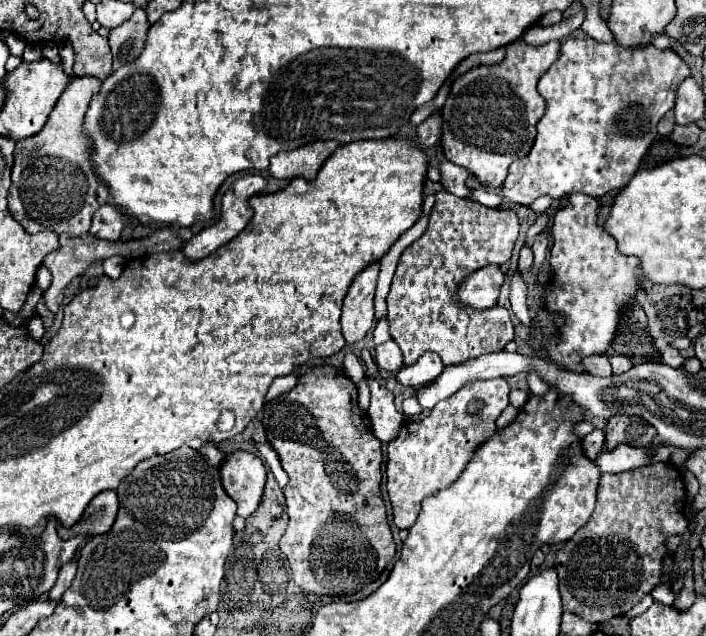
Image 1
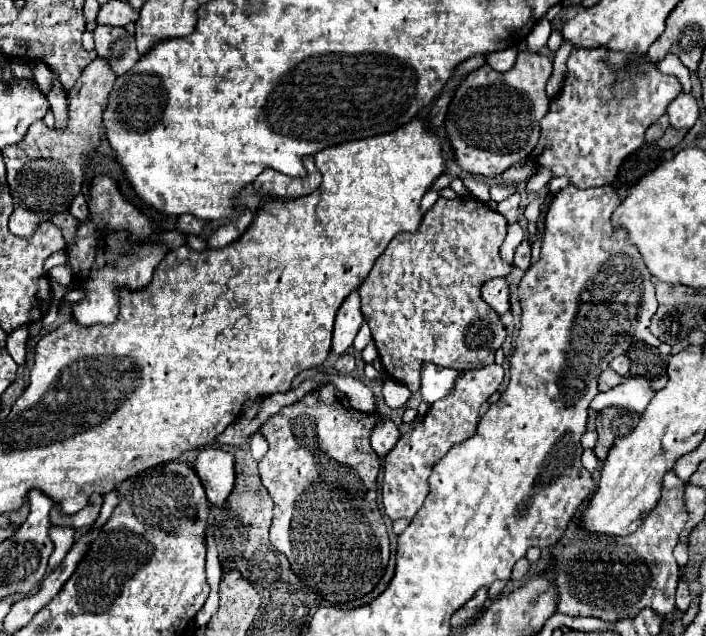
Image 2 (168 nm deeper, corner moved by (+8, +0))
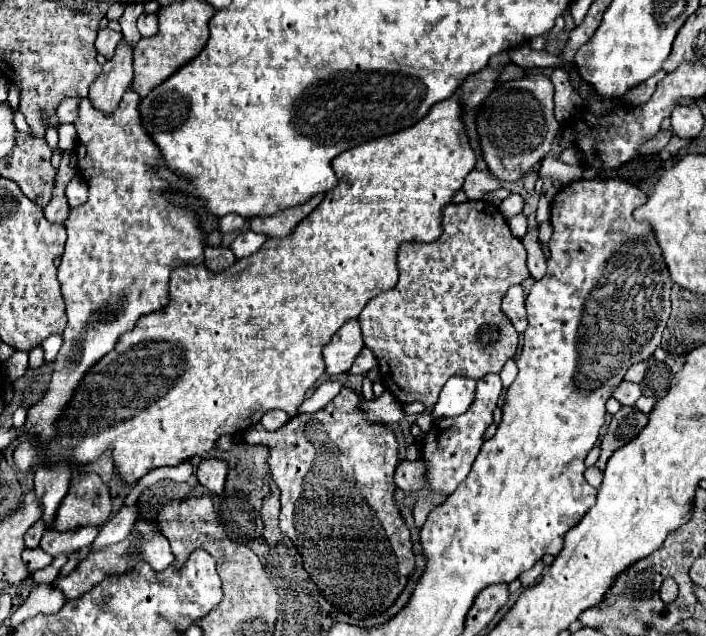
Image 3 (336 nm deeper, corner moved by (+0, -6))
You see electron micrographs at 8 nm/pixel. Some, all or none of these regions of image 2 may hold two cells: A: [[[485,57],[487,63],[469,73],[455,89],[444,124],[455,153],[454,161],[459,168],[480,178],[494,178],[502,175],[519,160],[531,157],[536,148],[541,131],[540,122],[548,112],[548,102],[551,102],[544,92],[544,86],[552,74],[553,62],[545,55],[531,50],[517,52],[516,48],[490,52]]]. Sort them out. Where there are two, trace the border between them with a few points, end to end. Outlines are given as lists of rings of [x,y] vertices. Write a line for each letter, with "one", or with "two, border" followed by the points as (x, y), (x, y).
A: two, border (517, 52), (515, 54), (515, 62), (505, 71), (497, 71), (486, 63)

